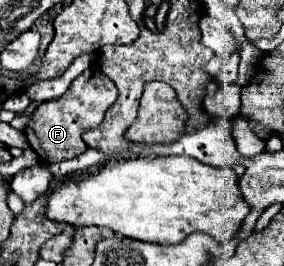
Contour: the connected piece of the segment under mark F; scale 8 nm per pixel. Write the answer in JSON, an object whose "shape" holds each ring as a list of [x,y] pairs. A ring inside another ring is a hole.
{"shape":[[[88,68],[70,84],[70,88],[54,100],[42,102],[28,122],[24,130],[28,144],[32,144],[34,152],[42,162],[62,162],[74,156],[80,156],[86,150],[82,134],[104,120],[104,112],[116,102],[116,86],[104,76],[98,68]]]}

